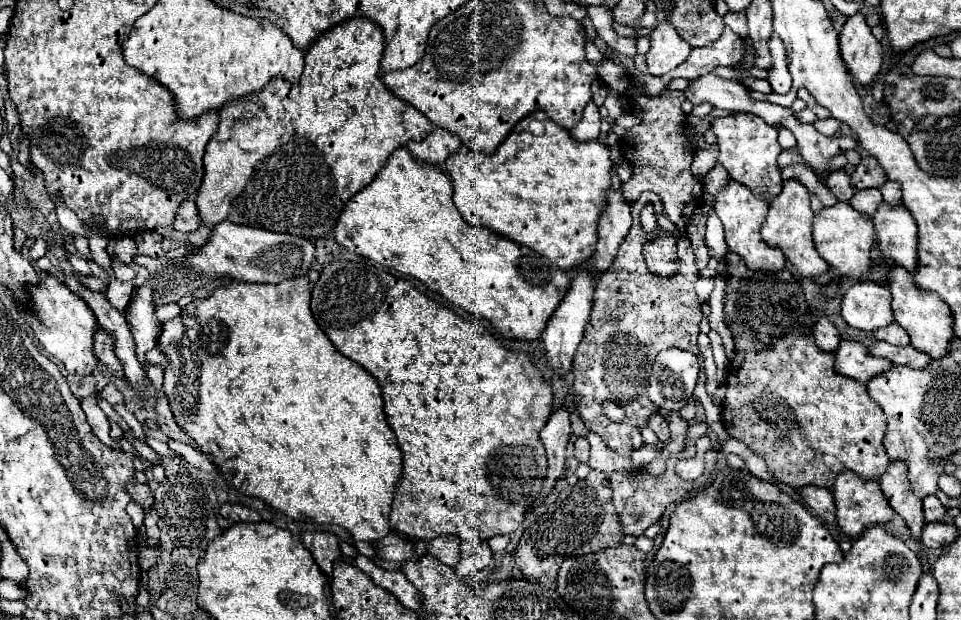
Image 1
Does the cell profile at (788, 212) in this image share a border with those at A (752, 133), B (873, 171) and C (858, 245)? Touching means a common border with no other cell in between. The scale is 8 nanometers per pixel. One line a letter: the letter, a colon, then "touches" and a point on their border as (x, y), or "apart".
A: touches (779, 191)
B: apart
C: touches (815, 246)

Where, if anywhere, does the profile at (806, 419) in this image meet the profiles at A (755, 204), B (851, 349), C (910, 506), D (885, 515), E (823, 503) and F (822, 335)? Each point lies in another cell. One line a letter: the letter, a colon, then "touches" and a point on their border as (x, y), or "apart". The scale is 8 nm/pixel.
A: touches (748, 267)
B: touches (844, 375)
C: touches (885, 469)
D: touches (855, 473)
E: touches (816, 486)
F: touches (816, 343)

